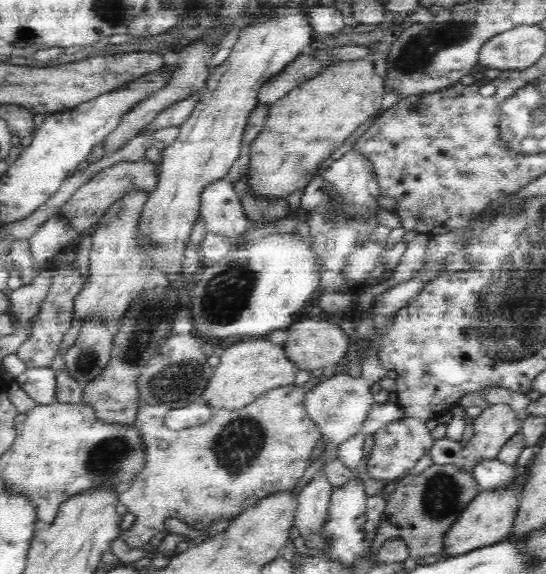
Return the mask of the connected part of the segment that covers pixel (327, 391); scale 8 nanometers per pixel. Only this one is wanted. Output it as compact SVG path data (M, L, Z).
M370 343L368 349L364 349L360 377L352 377L346 372L340 374L327 372L322 378L314 380L312 387L306 392L303 402L309 418L315 421L321 430L324 449L320 455L321 461L325 464L339 459L338 445L360 431L362 423L366 421L366 417L370 413L370 407L375 403L370 388L387 376L380 363L376 347L371 349L372 346Z

